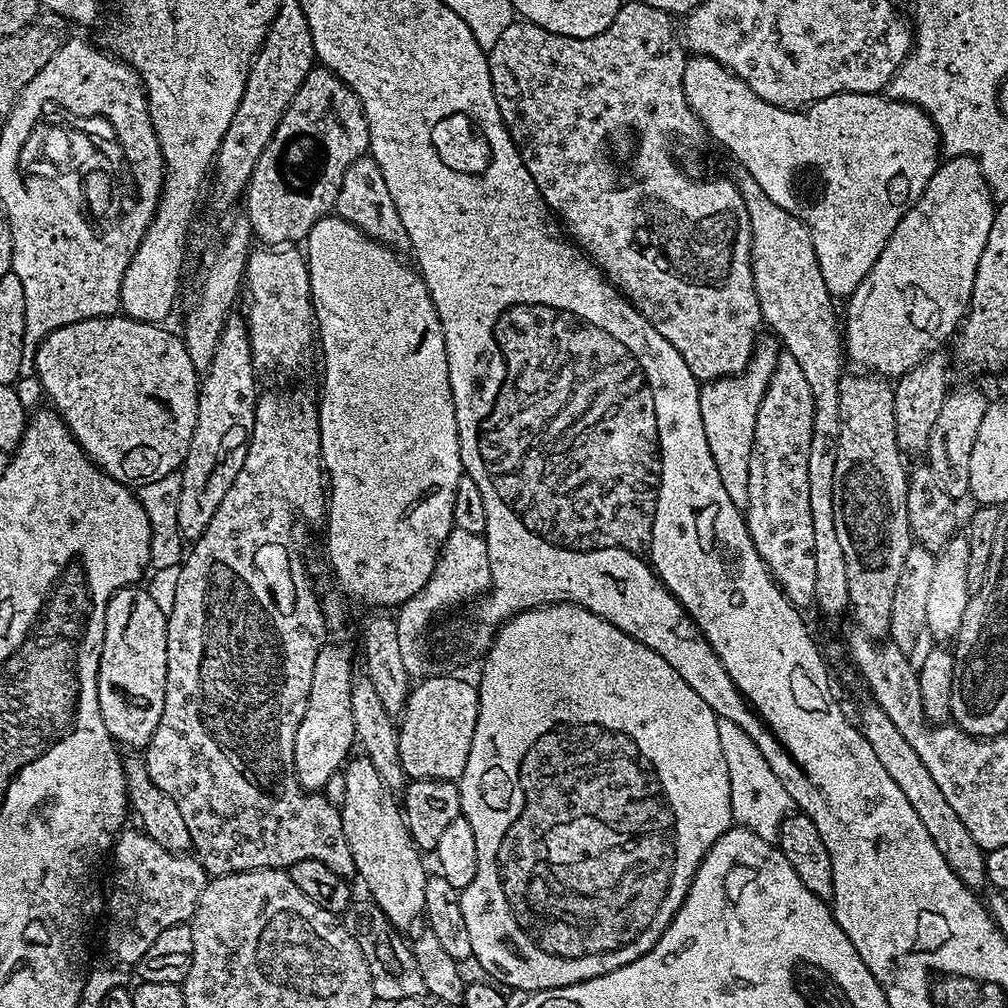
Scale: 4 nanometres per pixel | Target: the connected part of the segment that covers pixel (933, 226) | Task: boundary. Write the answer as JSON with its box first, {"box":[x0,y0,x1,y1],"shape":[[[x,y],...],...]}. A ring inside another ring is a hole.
{"box":[842,156,996,378],"shape":[[[949,156],[937,167],[926,190],[906,210],[902,222],[894,226],[894,234],[890,234],[870,274],[847,297],[848,313],[842,316],[842,348],[847,359],[860,367],[857,369],[881,378],[905,376],[929,354],[941,351],[952,335],[952,339],[957,335],[968,315],[978,262],[982,250],[986,250],[990,226],[996,221],[996,209],[980,164],[973,156]]]}

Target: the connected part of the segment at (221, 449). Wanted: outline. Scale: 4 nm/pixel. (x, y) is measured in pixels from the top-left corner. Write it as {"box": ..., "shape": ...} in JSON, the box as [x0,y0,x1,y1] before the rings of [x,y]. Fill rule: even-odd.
{"box":[178,313,260,542],"shape":[[[229,313],[223,324],[214,359],[198,384],[199,404],[194,434],[180,470],[182,492],[178,502],[178,524],[185,541],[194,542],[205,532],[223,495],[242,468],[260,393],[259,386],[256,386],[256,376],[258,369],[253,366],[247,321],[241,313]]]}

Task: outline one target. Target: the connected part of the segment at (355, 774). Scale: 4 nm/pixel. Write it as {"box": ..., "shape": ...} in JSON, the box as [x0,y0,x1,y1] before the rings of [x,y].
{"box":[339,754,430,930],"shape":[[[360,754],[358,758],[349,759],[343,769],[344,776],[344,804],[339,805],[342,826],[346,830],[346,842],[350,842],[350,854],[354,854],[354,866],[359,879],[364,879],[364,884],[369,888],[370,899],[381,908],[382,913],[389,919],[389,922],[397,930],[405,930],[416,919],[423,917],[426,906],[426,884],[430,877],[424,872],[422,853],[412,841],[412,836],[408,833],[408,823],[404,821],[404,814],[401,805],[394,797],[393,789],[384,785],[382,778],[378,778],[378,773],[368,757]]]}

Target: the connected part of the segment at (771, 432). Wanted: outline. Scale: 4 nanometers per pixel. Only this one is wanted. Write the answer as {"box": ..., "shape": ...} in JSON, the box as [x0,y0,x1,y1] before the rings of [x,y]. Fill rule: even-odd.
{"box":[746,351,816,610],"shape":[[[781,351],[776,358],[776,369],[770,378],[770,386],[762,398],[762,406],[758,410],[758,422],[754,422],[754,446],[750,450],[750,502],[746,509],[746,519],[748,521],[748,533],[758,550],[758,554],[764,559],[764,565],[772,574],[773,580],[784,592],[785,598],[793,604],[795,608],[801,610],[810,609],[816,602],[816,591],[814,590],[814,518],[810,518],[810,482],[806,474],[806,462],[810,458],[810,434],[812,433],[812,423],[814,422],[814,398],[810,395],[810,385],[806,383],[806,377],[802,375],[802,370],[798,366],[795,358],[790,358],[790,354]]]}

